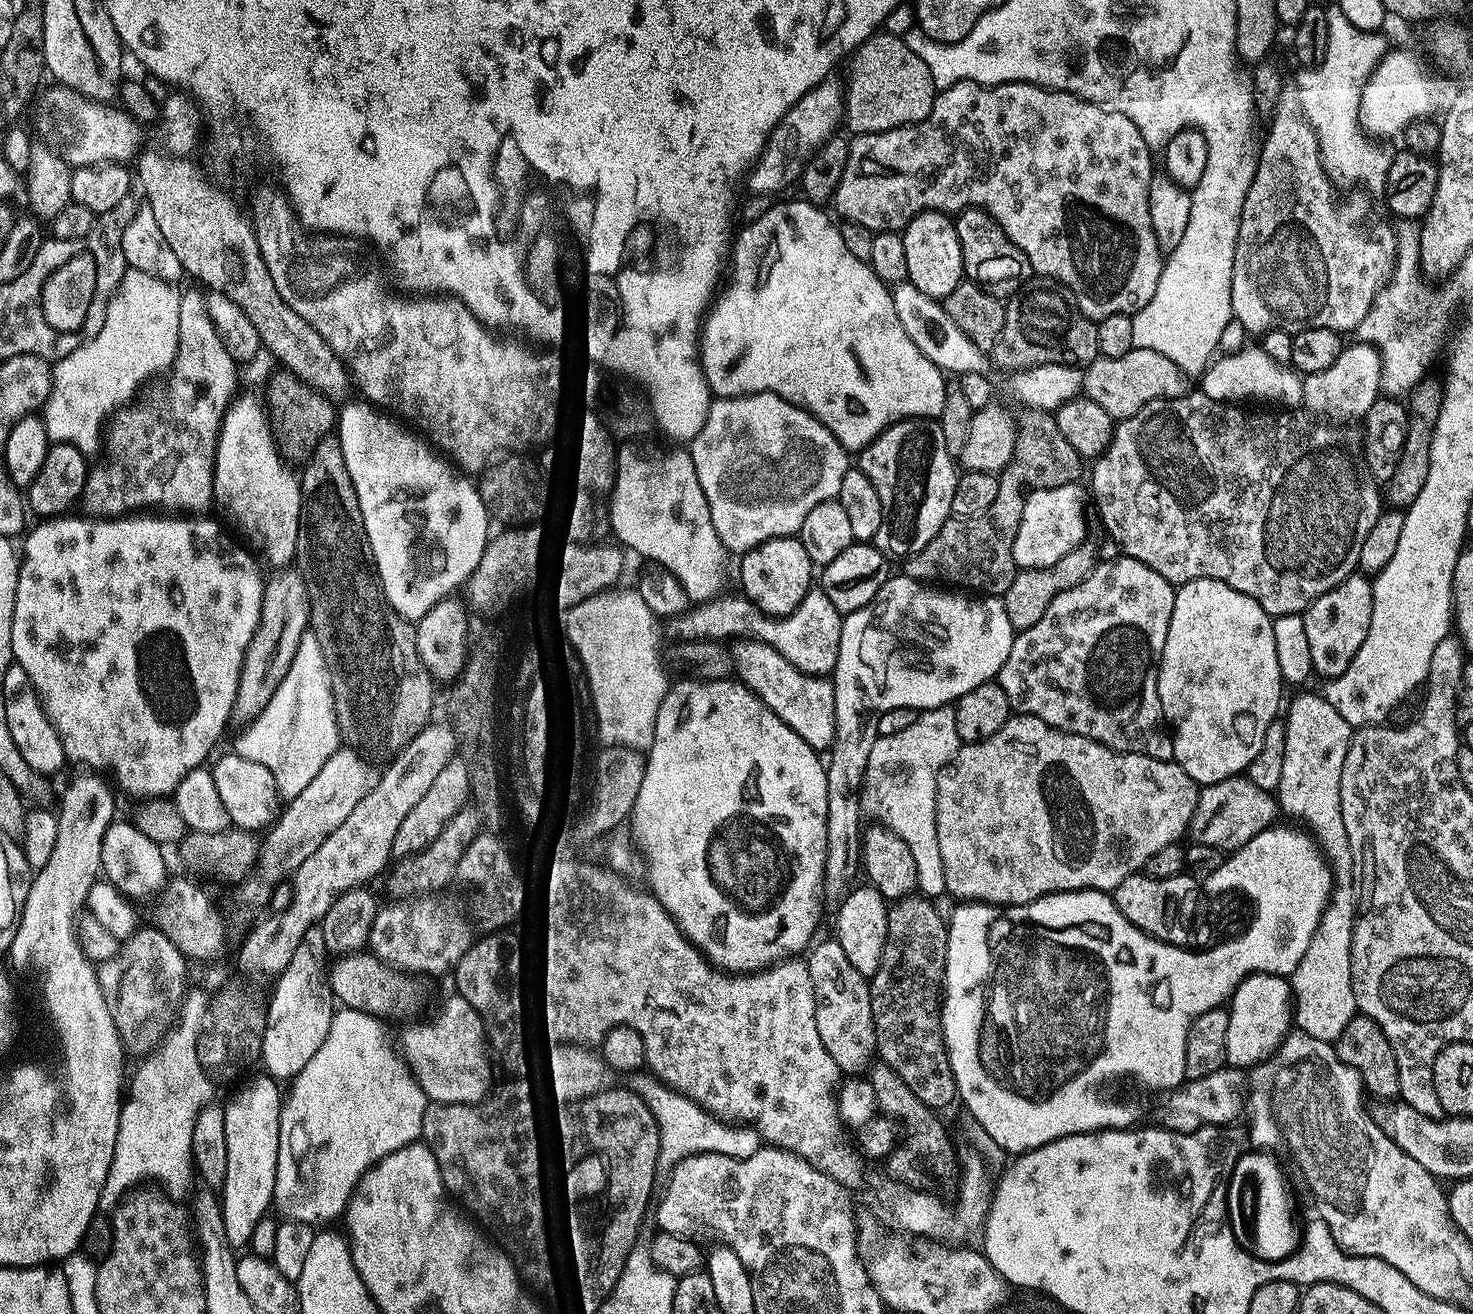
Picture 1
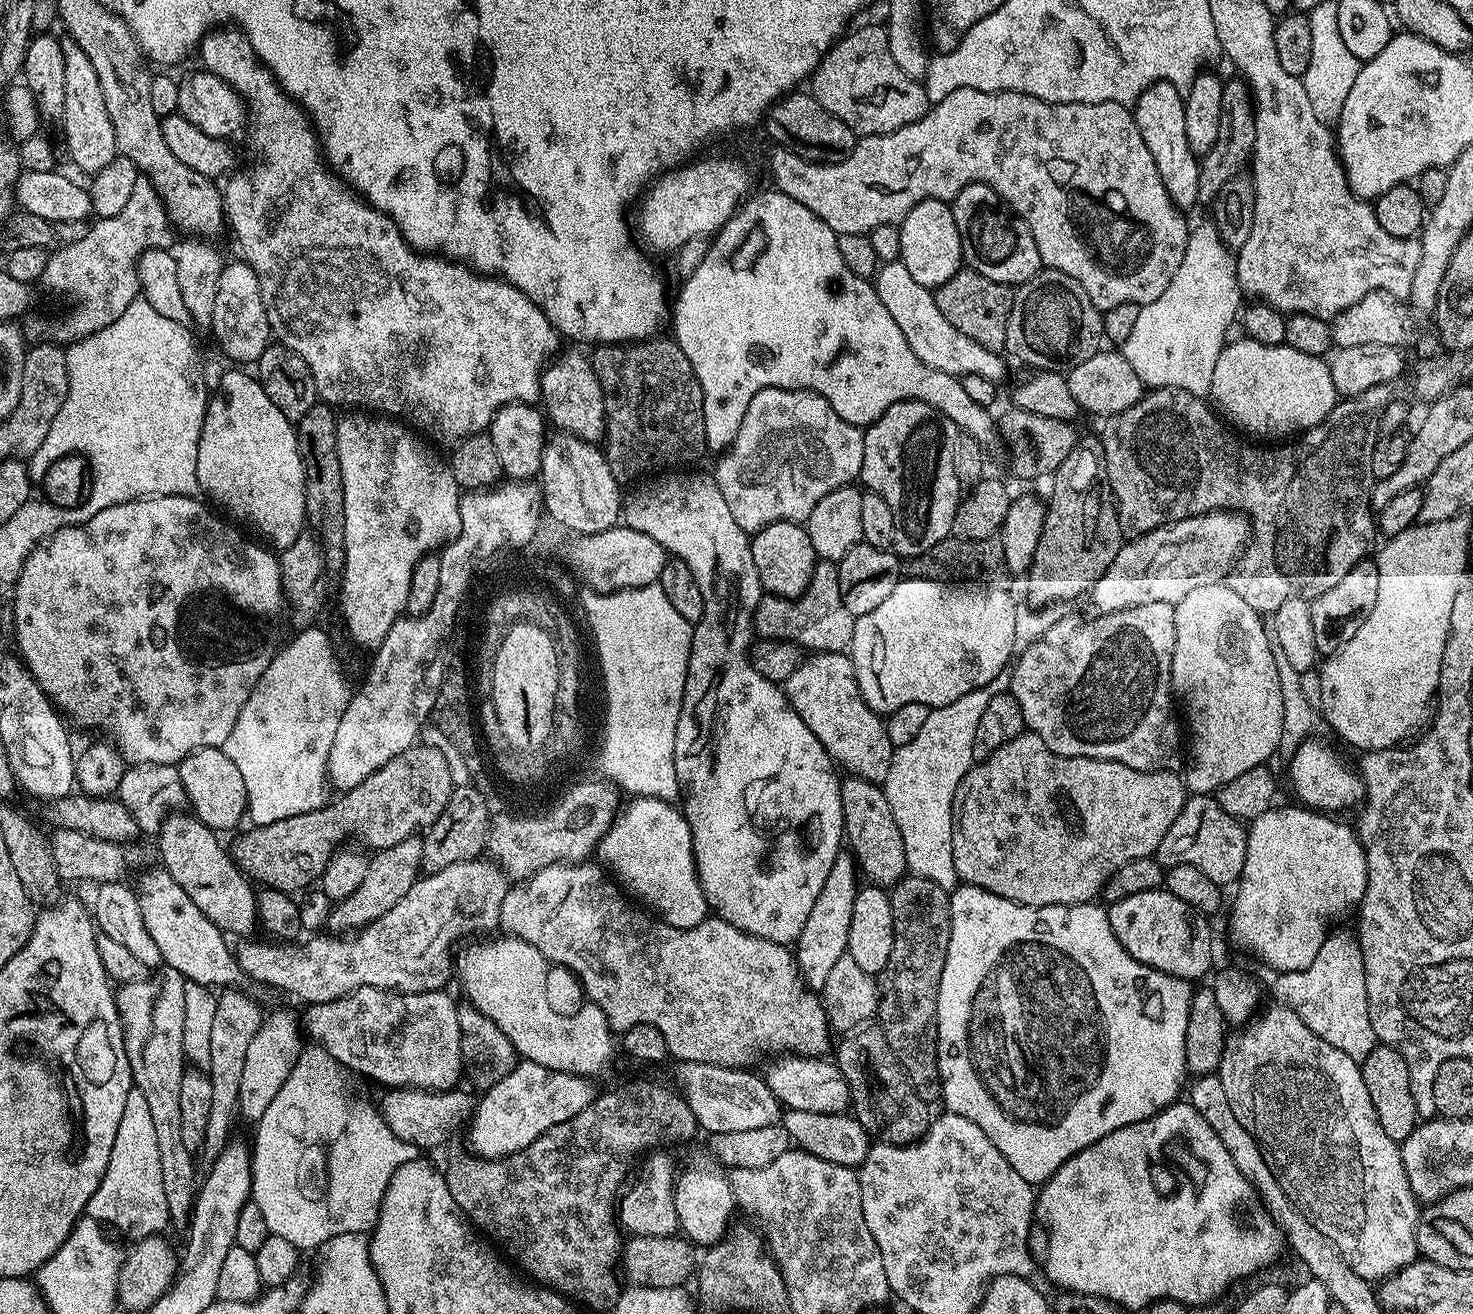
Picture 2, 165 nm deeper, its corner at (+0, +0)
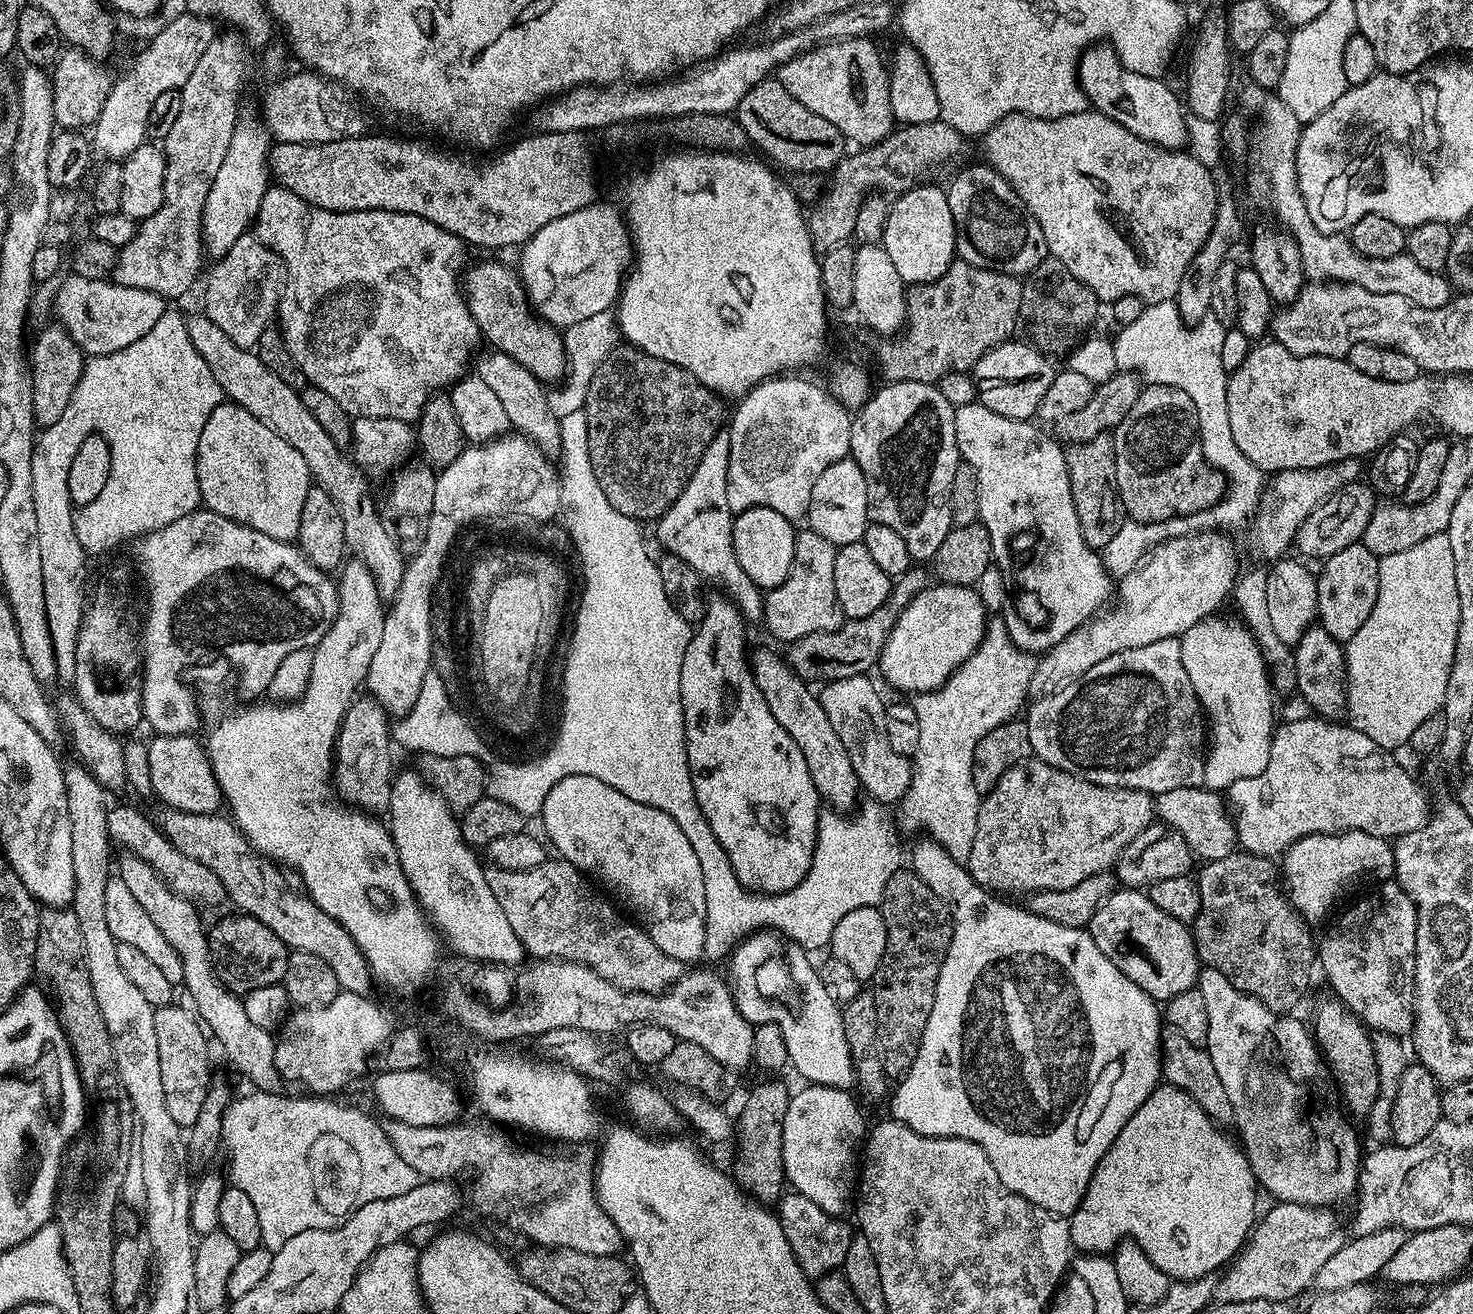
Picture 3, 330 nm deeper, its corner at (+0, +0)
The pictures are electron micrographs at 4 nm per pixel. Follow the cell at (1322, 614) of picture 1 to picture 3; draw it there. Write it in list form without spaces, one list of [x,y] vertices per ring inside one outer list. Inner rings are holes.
[[[1357,542],[1327,557],[1323,564],[1324,569],[1316,576],[1318,624],[1326,630],[1326,634],[1330,634],[1330,638],[1346,642],[1362,630],[1366,618],[1370,618],[1370,610],[1374,610],[1374,602],[1378,598],[1380,557],[1375,556],[1362,542]]]

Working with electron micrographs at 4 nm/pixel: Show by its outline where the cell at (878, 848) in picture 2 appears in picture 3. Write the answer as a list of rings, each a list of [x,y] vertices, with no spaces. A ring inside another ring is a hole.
[[[760,648],[753,656],[751,653],[750,667],[758,690],[762,690],[762,698],[766,698],[766,706],[770,706],[770,714],[774,714],[782,730],[786,730],[786,734],[798,742],[798,750],[802,750],[802,758],[806,758],[806,770],[810,770],[810,778],[814,778],[814,786],[821,801],[829,809],[851,813],[861,799],[859,796],[862,796],[860,774],[853,767],[842,739],[838,738],[837,731],[830,726],[830,720],[820,705],[819,695],[808,689],[811,688],[809,681],[803,680],[782,659],[781,653],[779,656],[768,648]]]

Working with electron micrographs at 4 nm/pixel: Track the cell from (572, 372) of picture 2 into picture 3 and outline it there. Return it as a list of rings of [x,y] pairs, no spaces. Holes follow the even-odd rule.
[[[484,260],[470,268],[463,277],[462,288],[466,293],[468,309],[476,319],[481,335],[486,340],[488,338],[493,349],[516,359],[539,380],[563,381],[569,370],[563,335],[539,315],[534,314],[534,308],[529,303],[527,290],[517,269],[507,268],[496,260]]]

